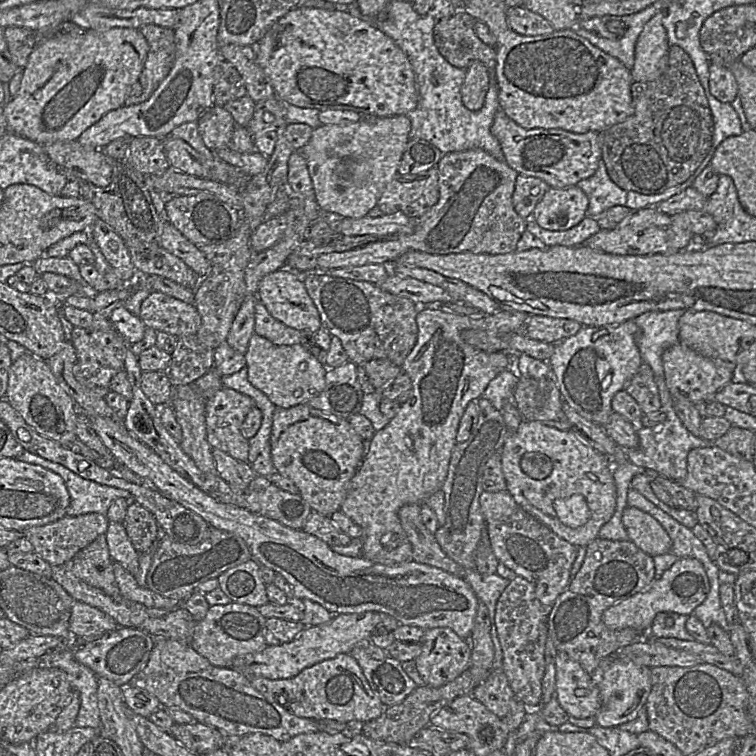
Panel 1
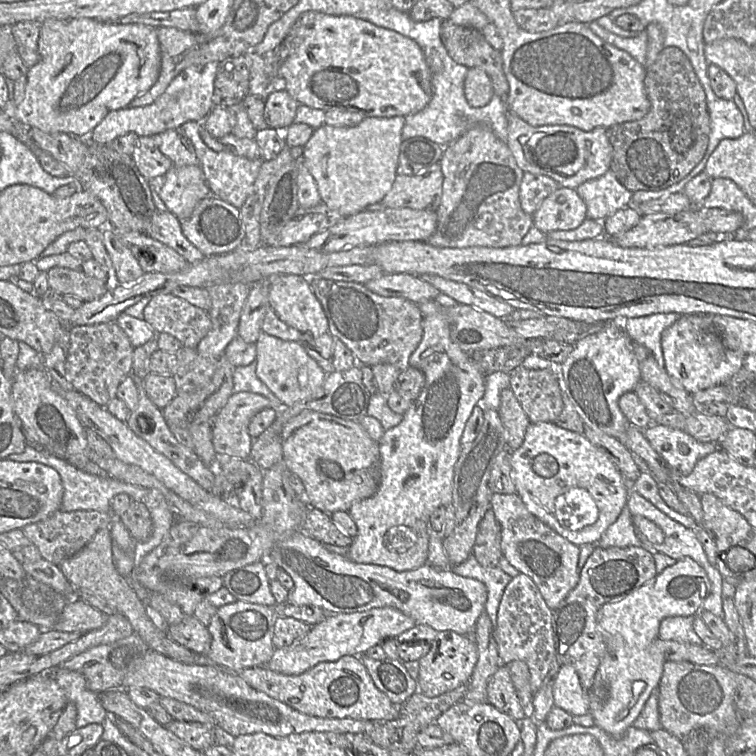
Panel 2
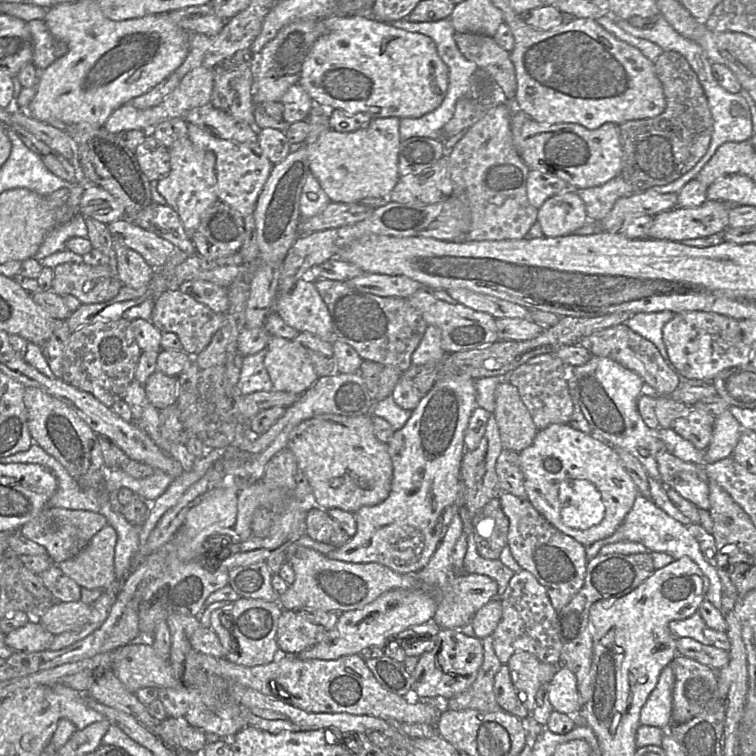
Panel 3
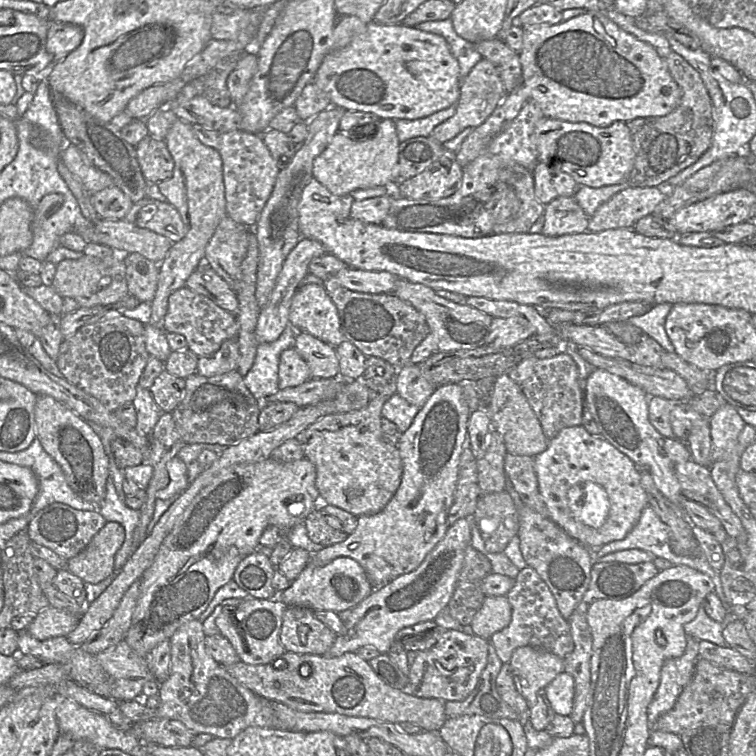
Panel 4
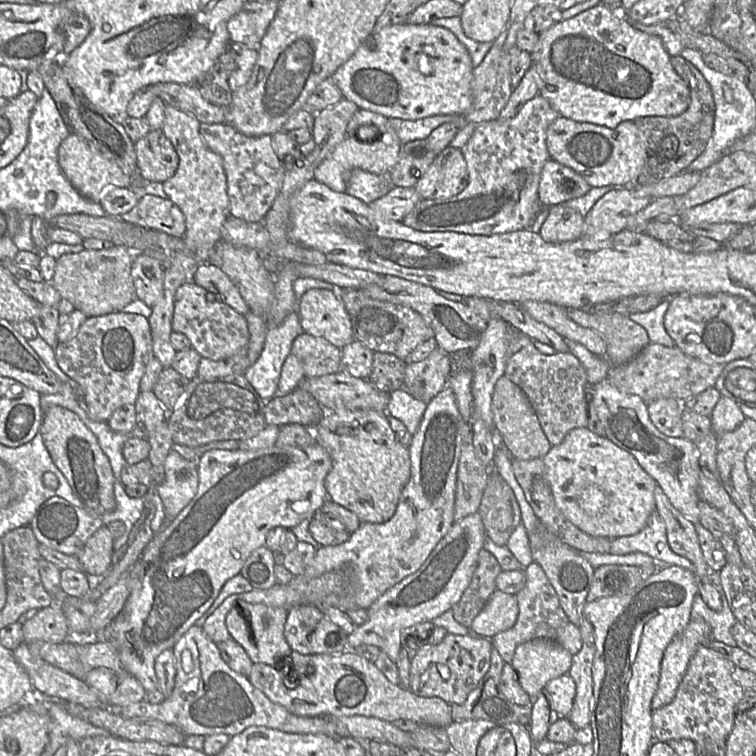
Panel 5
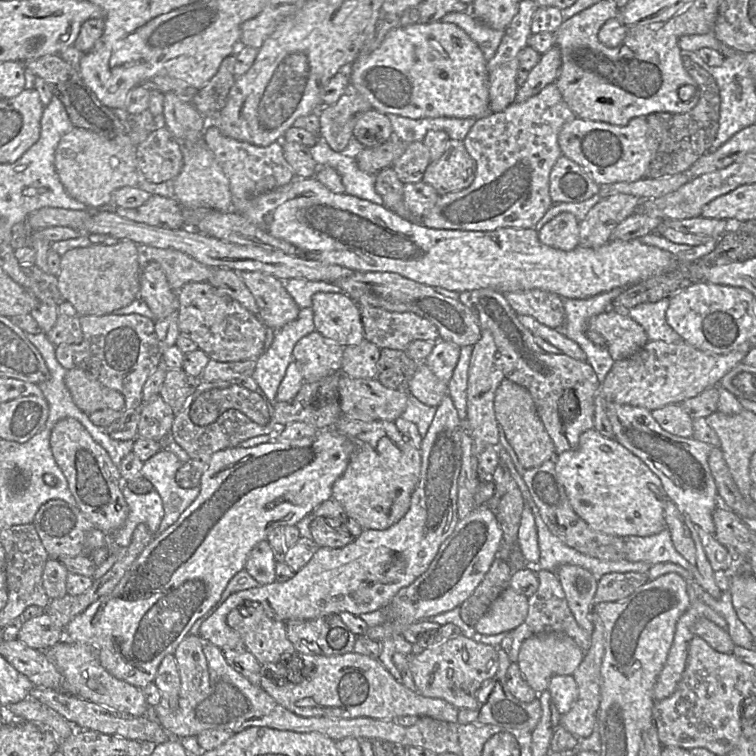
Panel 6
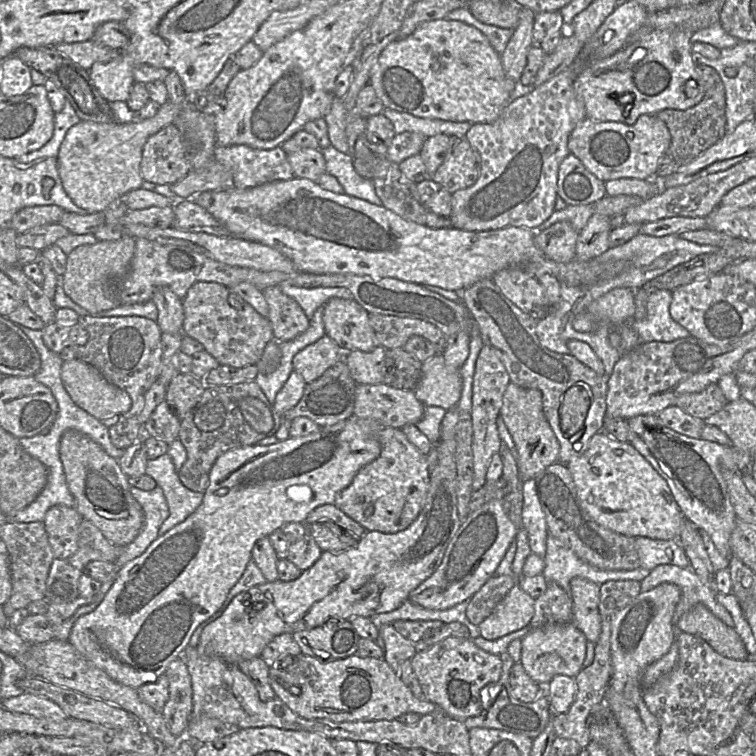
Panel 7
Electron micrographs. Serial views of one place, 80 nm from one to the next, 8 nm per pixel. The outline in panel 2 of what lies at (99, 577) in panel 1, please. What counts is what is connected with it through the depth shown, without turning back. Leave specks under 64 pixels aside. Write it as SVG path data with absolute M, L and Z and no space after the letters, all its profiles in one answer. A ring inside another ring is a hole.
M110 528L99 530L79 552L64 560L60 570L76 589L86 589L103 598L114 610L124 615L130 622L135 633L146 643L149 649L184 664L211 663L208 658L196 654L170 639L166 632L157 629L146 613L146 602L141 601L130 587L128 579L122 577L114 564L113 540Z

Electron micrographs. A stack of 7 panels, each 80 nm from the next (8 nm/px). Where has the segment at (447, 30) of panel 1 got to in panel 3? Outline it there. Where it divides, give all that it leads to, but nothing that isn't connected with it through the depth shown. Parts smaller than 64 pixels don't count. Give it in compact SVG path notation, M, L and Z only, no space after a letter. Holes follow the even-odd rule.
M456 32L454 39L461 53L490 75L508 102L513 103L517 79L510 52L499 46L493 37L480 33Z

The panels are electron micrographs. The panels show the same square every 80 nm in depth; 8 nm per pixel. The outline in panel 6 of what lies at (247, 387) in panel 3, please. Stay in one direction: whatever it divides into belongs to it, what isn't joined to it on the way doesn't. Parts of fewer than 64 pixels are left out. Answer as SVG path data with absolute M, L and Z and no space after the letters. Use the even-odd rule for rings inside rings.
M300 308L297 319L274 331L273 341L256 360L251 377L267 399L276 401L278 387L293 361L293 348L304 336L315 331L312 308Z

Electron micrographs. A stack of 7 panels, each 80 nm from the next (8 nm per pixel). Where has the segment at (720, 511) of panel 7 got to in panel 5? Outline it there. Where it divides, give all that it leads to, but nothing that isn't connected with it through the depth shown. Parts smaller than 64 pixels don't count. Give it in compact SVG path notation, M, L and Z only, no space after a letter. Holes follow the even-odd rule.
M607 378L591 386L591 393L587 390L586 396L588 398L588 408L590 396L590 400L604 426L605 436L636 458L640 466L662 488L676 509L692 522L699 522L700 512L698 503L700 502L700 499L697 493L697 488L701 467L699 465L699 452L695 443L683 437L671 437L660 432L649 417L648 403L637 395L620 391L612 385Z

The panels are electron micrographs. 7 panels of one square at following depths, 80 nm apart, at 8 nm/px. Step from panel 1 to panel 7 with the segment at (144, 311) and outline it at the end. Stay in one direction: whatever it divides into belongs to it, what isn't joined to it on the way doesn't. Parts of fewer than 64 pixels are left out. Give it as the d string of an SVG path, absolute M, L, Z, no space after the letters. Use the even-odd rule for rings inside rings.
M197 282L182 299L183 336L200 342L204 350L221 365L241 368L259 361L268 343L274 340L268 318L260 315L250 304L228 287L214 282Z

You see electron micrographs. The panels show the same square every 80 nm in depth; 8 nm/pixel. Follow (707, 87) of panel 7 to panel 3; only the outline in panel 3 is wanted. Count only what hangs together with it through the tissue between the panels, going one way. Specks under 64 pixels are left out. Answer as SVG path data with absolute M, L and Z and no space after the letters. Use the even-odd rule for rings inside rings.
M664 51L654 61L654 66L663 87L666 99L665 110L653 118L630 120L619 125L619 137L623 150L619 176L632 187L634 193L667 185L686 174L707 152L713 132L713 119L707 97L686 58L676 51Z

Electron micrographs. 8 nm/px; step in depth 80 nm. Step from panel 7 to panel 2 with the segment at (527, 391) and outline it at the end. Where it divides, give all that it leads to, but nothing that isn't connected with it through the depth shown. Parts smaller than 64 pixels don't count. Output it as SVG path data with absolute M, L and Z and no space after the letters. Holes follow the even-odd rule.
M510 387L500 393L498 413L507 433L508 449L518 449L523 444L531 422Z

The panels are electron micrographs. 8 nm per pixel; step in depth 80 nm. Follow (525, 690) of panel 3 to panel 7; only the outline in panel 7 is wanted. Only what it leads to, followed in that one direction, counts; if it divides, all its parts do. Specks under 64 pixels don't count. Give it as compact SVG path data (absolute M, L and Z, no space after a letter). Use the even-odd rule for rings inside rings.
M573 622L544 625L531 630L521 639L519 662L531 679L540 686L547 686L557 675L575 678L583 668L587 642L584 633Z

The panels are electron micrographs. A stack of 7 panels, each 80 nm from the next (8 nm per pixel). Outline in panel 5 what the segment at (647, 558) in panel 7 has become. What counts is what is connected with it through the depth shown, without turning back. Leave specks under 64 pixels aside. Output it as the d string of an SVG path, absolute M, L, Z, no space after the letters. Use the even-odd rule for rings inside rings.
M656 512L651 513L645 527L631 536L618 537L611 541L609 554L624 555L642 552L656 561L664 561L695 572L695 566L687 558L673 552L667 539L667 529L663 519Z

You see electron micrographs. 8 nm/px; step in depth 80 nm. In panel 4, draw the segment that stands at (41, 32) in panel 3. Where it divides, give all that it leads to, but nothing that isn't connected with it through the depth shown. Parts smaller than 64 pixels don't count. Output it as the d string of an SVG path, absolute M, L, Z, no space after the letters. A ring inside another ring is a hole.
M49 22L46 50L59 61L75 50L83 41L84 30L82 27L62 22Z

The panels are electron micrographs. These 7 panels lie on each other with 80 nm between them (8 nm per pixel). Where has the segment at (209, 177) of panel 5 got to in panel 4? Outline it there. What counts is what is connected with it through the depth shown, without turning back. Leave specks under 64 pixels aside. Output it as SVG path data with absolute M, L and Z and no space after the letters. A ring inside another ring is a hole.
M178 118L169 129L165 142L174 159L171 178L158 183L160 192L174 206L187 226L183 239L173 243L168 254L159 264L155 296L151 302L150 323L162 328L168 309L169 296L185 286L190 275L205 262L205 249L220 221L227 215L223 164L220 153L204 145L195 135L192 124Z

